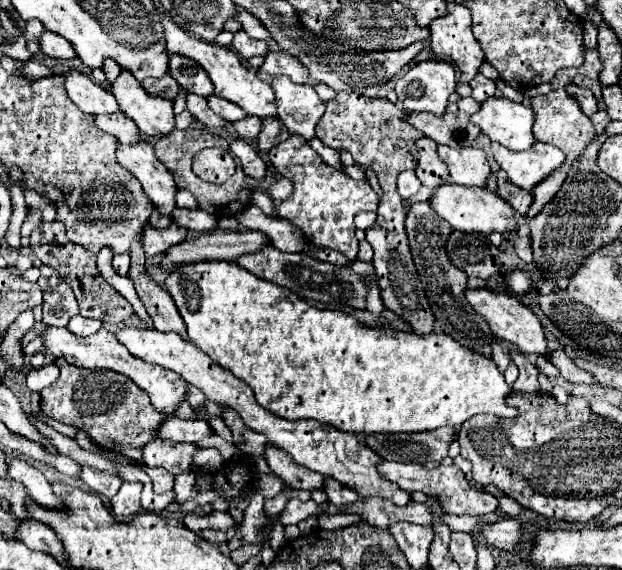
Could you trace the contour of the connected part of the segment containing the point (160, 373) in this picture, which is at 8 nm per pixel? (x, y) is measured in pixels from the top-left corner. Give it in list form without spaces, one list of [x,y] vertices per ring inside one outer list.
[[[46,328],[42,332],[42,336],[44,336],[44,348],[48,352],[52,352],[54,358],[64,358],[66,362],[80,366],[80,368],[90,368],[90,370],[92,368],[106,368],[106,370],[114,370],[114,372],[128,376],[140,390],[144,390],[150,396],[152,406],[166,416],[174,416],[178,406],[188,400],[186,380],[182,380],[176,372],[170,372],[170,370],[154,366],[154,364],[146,364],[140,358],[132,356],[128,352],[128,348],[122,342],[118,342],[116,336],[106,328],[96,332],[96,336],[92,336],[92,338],[72,336],[72,332],[68,332],[66,328]]]

